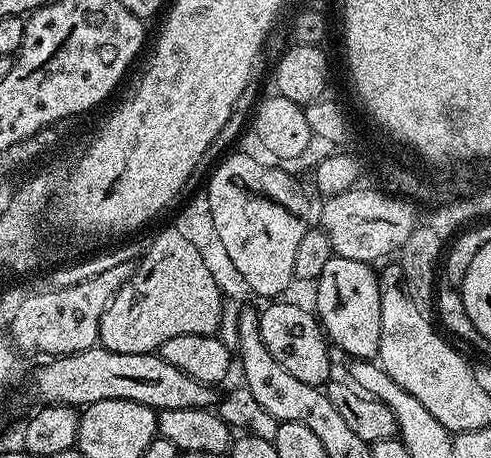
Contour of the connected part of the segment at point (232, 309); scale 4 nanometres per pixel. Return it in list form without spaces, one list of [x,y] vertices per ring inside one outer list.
[[[205,193],[192,197],[186,206],[179,212],[174,228],[181,233],[183,237],[198,252],[202,255],[202,260],[205,267],[209,269],[210,276],[214,277],[214,282],[218,284],[221,292],[221,297],[224,299],[222,320],[220,327],[217,330],[217,337],[220,337],[222,342],[226,344],[228,350],[237,351],[238,344],[238,320],[240,319],[243,306],[247,298],[251,297],[251,290],[246,280],[243,279],[242,274],[238,272],[238,268],[231,263],[230,254],[222,245],[222,240],[218,237],[218,232],[215,231],[214,216],[211,215],[209,198]]]

